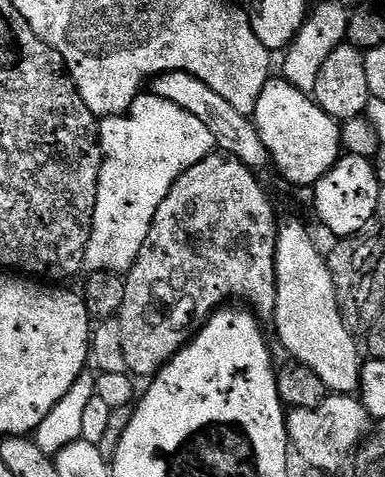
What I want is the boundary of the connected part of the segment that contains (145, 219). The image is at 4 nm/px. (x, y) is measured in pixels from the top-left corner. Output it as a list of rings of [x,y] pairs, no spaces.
[[[152,92],[139,94],[125,114],[101,119],[100,141],[102,171],[98,181],[94,231],[90,233],[86,249],[85,269],[90,272],[96,270],[125,272],[140,256],[140,248],[144,248],[144,240],[148,240],[148,228],[152,228],[156,208],[164,204],[164,196],[168,196],[172,184],[176,184],[178,177],[188,168],[200,164],[200,160],[215,153],[216,147],[208,124],[203,124],[200,120],[196,120],[196,116],[192,116],[192,112],[184,112],[184,108]]]

